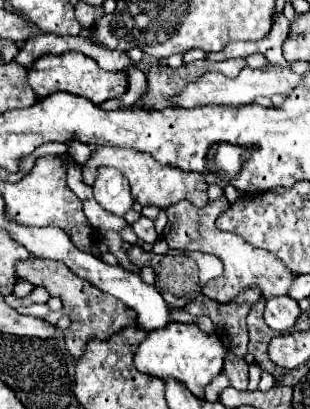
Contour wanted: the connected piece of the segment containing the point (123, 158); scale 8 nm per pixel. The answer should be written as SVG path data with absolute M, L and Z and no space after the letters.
M100 147L92 153L90 161L86 167L82 167L82 175L84 175L84 183L92 185L96 179L96 169L100 165L106 167L116 167L118 171L122 171L122 175L130 181L130 189L132 189L132 199L138 201L140 205L156 205L160 209L166 209L172 203L178 203L182 199L190 201L196 207L204 207L208 203L208 183L204 181L202 173L184 173L172 167L162 167L158 165L148 153L140 153L134 149L124 149L124 147Z

